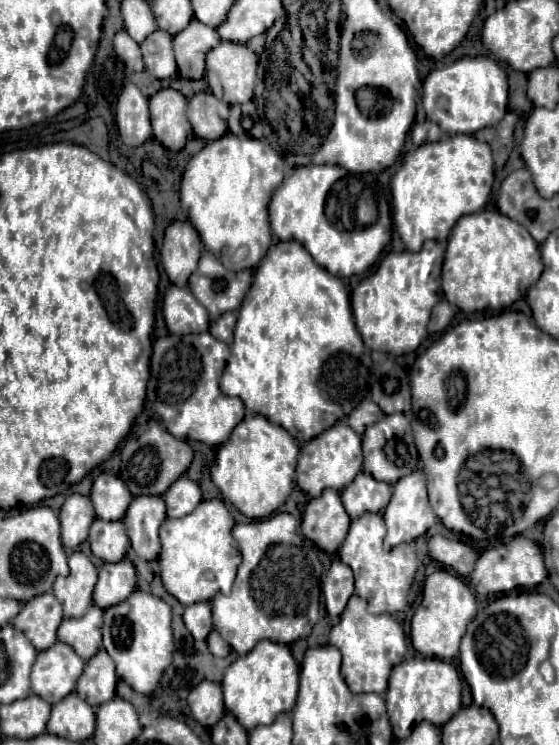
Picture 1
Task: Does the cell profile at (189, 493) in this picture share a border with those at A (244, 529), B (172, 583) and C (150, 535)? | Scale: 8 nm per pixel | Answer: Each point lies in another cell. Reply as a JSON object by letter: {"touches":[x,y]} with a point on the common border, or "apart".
{"A":"apart","B":{"touches":[187,514]},"C":{"touches":[164,504]}}

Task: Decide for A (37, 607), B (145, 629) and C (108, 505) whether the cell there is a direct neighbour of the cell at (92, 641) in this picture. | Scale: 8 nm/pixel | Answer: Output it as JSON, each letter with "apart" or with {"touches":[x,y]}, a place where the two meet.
{"A":{"touches":[57,628]},"B":{"touches":[101,628]},"C":"apart"}

